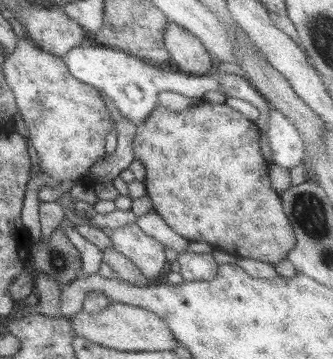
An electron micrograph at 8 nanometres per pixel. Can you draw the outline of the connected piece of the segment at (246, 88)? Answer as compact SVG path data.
M99 44L81 45L72 48L61 57L71 75L83 84L95 88L117 106L117 110L123 116L129 118L139 127L145 118L157 108L159 92L177 92L187 98L202 98L205 92L217 90L226 94L227 97L233 97L250 102L260 111L260 118L255 124L259 130L263 130L267 135L267 117L271 104L259 91L245 78L234 73L219 72L207 75L190 75L171 66L153 65L127 54L127 52L111 47L105 47Z

